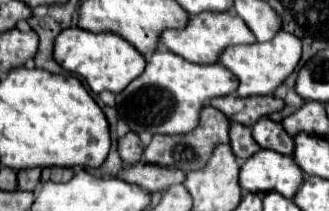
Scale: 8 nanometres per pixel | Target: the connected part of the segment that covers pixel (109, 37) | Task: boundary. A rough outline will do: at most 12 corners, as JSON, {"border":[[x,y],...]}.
{"border":[[65,28],[53,58],[99,94],[127,88],[145,58],[113,32]]}

